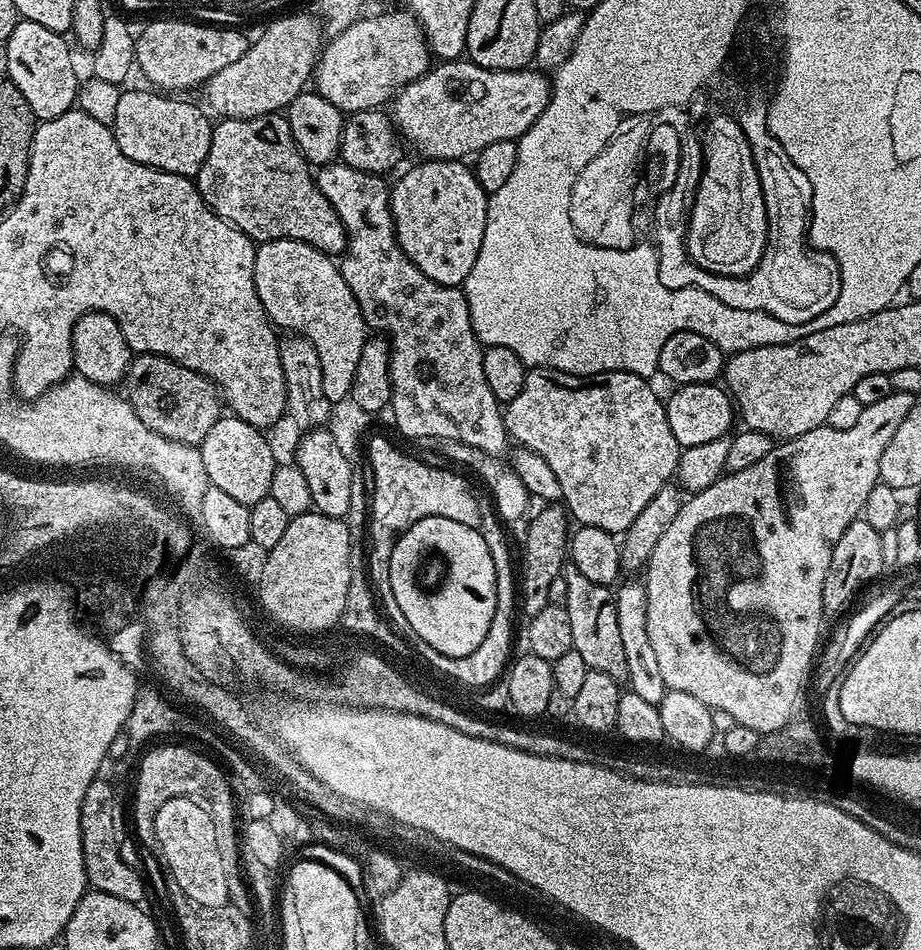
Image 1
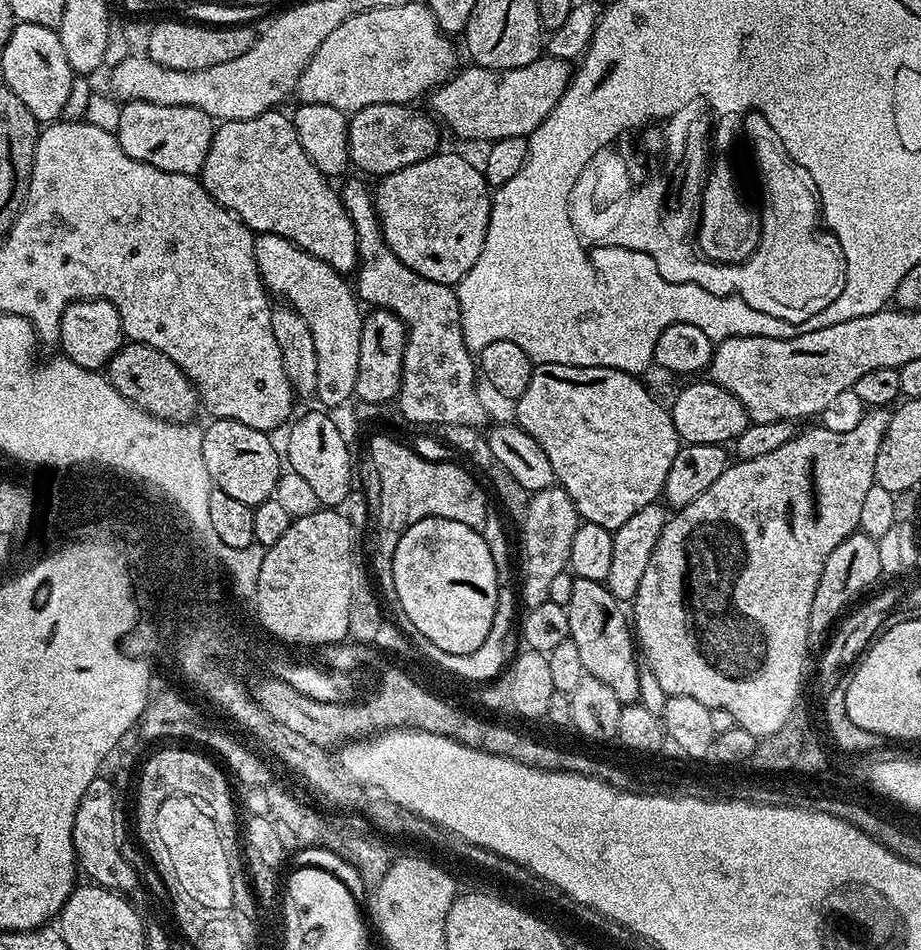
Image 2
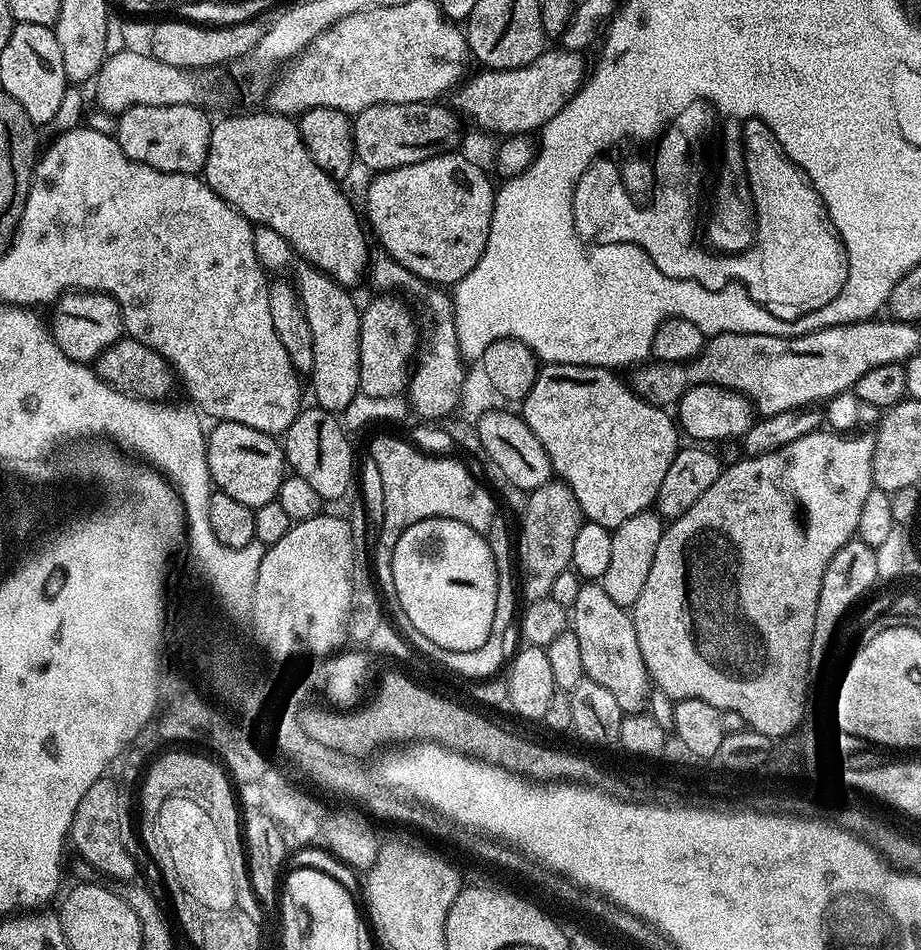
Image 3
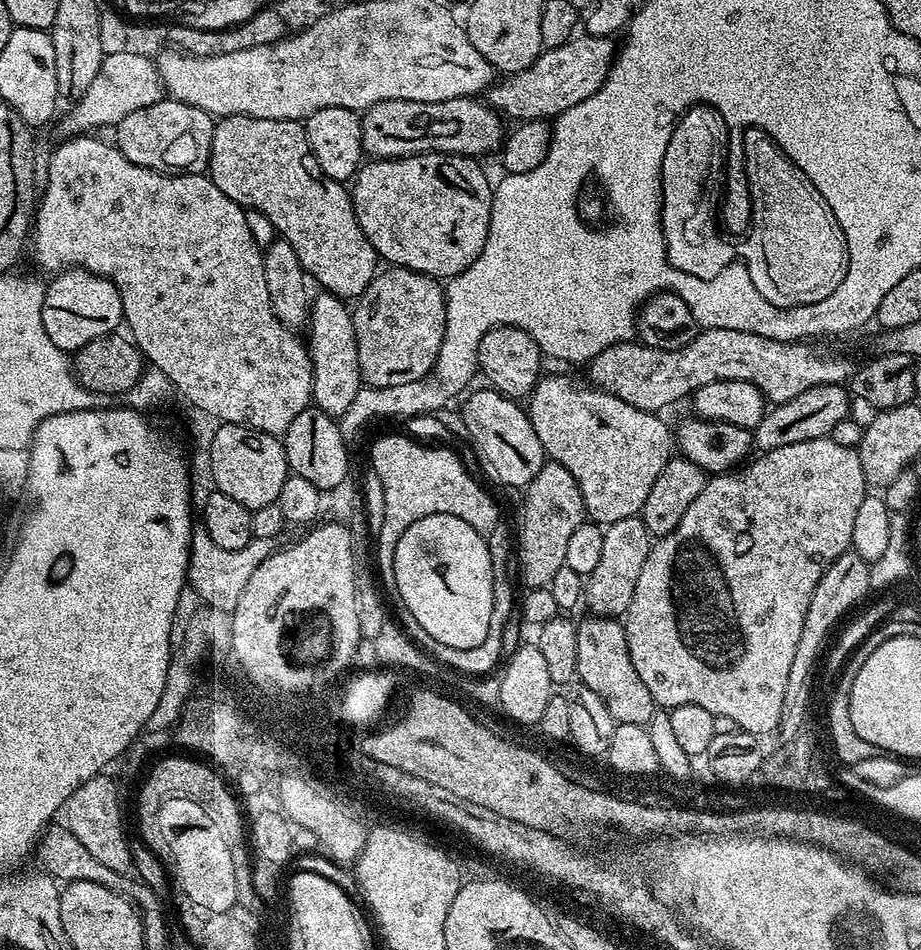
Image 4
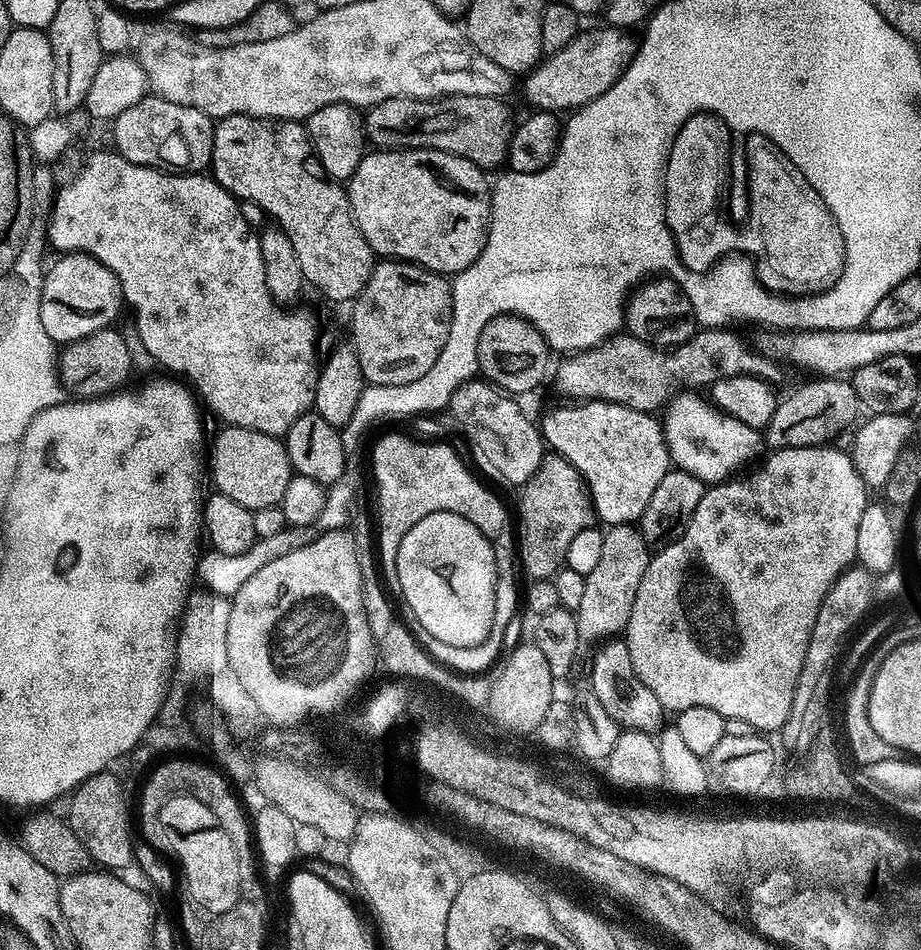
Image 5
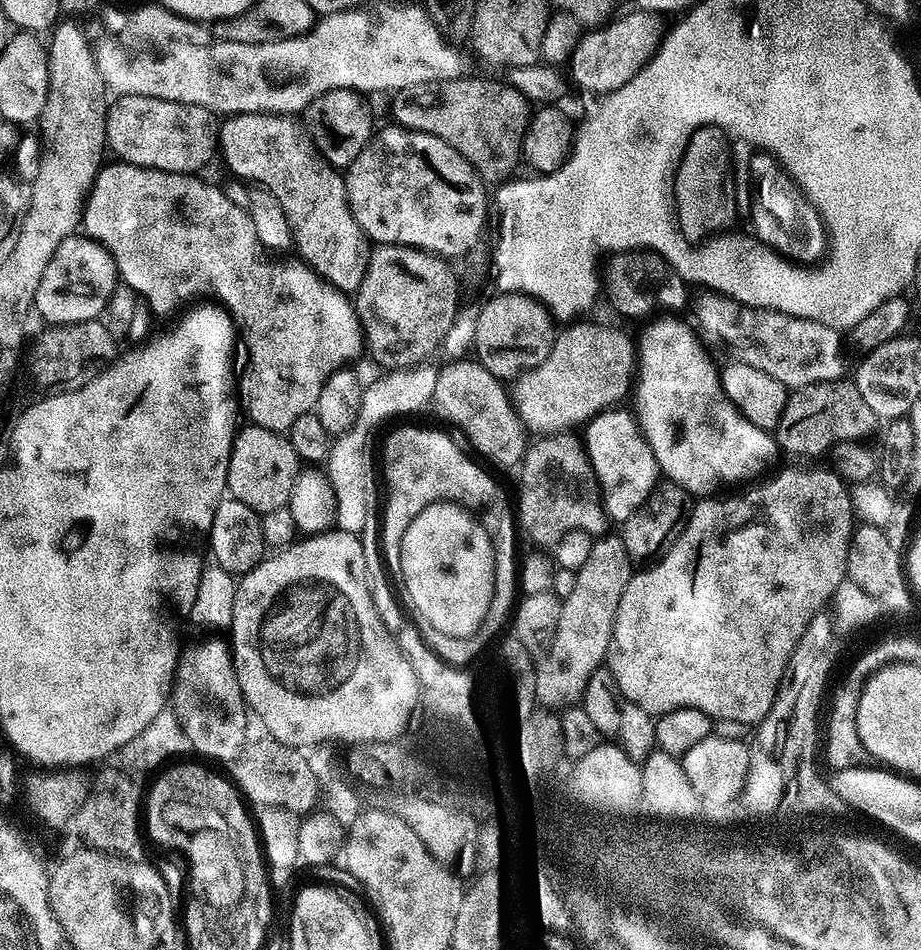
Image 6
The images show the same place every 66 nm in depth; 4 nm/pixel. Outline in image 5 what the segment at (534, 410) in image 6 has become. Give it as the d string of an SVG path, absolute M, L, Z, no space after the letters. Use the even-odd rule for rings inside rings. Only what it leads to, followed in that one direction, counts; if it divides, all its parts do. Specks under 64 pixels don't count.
M704 328L688 340L677 343L673 352L655 352L649 341L631 334L610 336L583 352L565 355L556 368L556 388L572 402L609 400L612 404L629 404L639 412L655 413L684 387L694 390L700 386L698 384L711 386L731 376L771 377L773 365L728 331L732 330Z

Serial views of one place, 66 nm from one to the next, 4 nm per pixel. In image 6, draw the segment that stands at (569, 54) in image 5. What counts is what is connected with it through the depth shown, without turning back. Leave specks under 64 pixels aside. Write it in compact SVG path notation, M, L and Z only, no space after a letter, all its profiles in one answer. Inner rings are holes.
M635 11L626 16L617 15L609 19L603 26L593 27L581 35L578 46L570 61L572 80L584 92L600 92L607 94L618 90L618 86L626 86L642 66L656 52L656 47L666 31L661 17L655 12Z

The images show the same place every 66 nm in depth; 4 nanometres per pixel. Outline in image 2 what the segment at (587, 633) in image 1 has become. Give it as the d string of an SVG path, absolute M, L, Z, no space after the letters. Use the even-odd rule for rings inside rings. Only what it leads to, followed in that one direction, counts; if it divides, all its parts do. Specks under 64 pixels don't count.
M577 578L574 582L574 594L570 594L570 602L566 607L570 622L568 635L578 646L585 673L598 678L598 682L603 682L605 686L610 686L610 690L614 690L614 695L618 697L621 706L637 703L640 699L640 669L642 664L638 659L638 644L634 639L634 632L630 627L630 616L625 605L616 600L614 594L610 594L607 583Z

